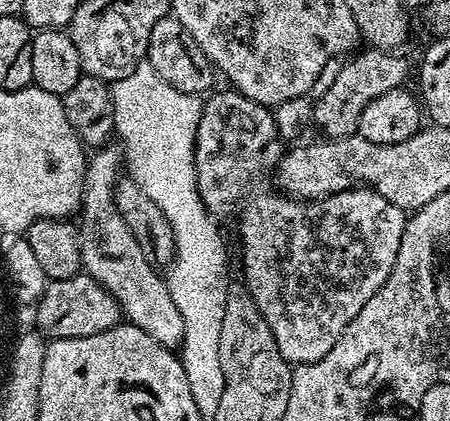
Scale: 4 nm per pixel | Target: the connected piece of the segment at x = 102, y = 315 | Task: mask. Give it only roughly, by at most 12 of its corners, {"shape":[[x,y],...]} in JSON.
{"shape":[[92,276],[48,283],[38,331],[51,340],[117,327],[118,302]]}

